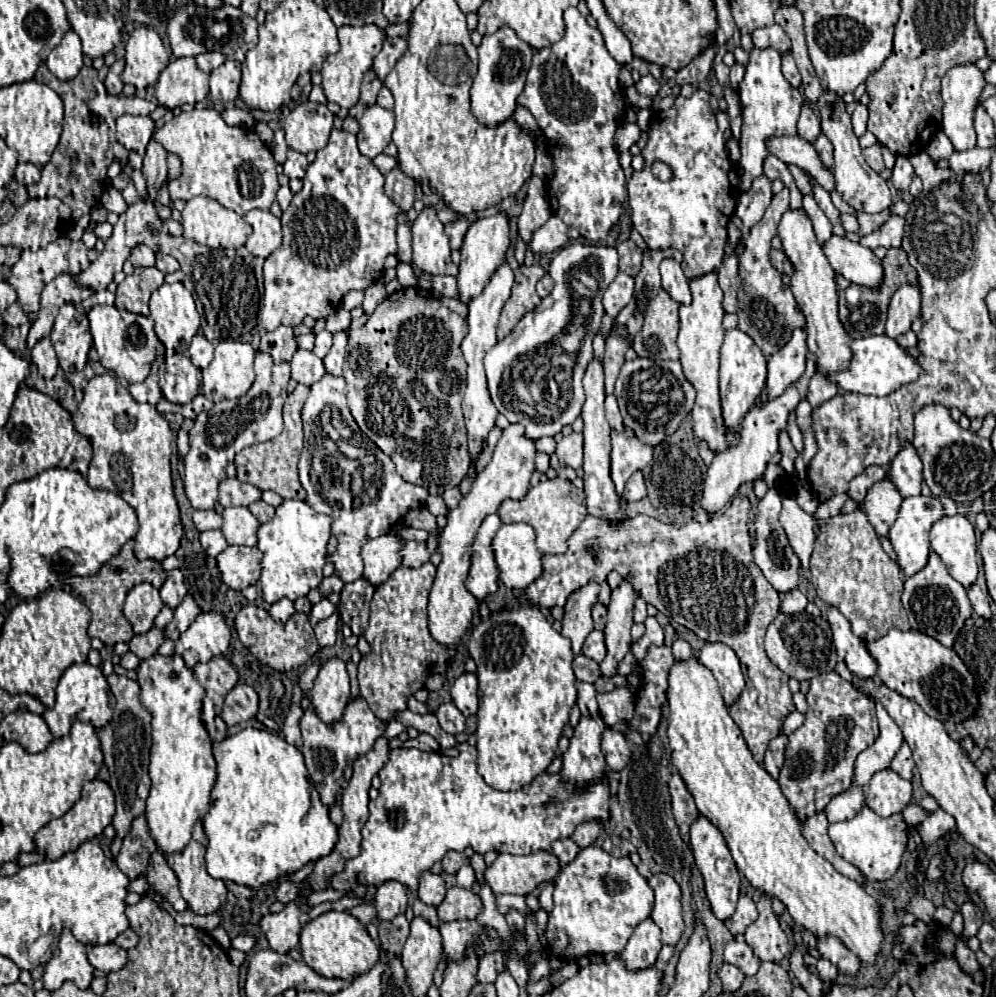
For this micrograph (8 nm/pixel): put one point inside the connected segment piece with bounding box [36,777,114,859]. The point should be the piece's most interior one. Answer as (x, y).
(87, 819)

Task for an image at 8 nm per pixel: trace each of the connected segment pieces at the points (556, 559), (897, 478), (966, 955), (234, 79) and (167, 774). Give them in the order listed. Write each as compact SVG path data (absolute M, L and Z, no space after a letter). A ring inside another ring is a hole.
M738 495L724 513L710 521L690 521L680 527L662 523L650 515L624 517L622 521L588 515L568 539L566 553L542 557L542 575L532 581L520 597L542 609L552 609L564 605L568 595L584 587L590 579L602 583L606 575L616 569L634 585L644 601L654 605L660 613L688 627L704 641L718 641L732 647L742 663L746 689L728 711L740 727L754 759L762 765L768 743L780 735L784 719L796 711L796 707L786 675L766 659L762 647L764 633L780 611L780 599L754 563L752 537L746 525L748 511L748 499ZM588 539L598 539L598 559L592 559L586 551Z
M906 443L896 457L888 465L888 475L892 477L896 489L902 497L920 495L920 483L922 483L922 461L912 447L912 443Z
M958 935L958 939L956 939L956 959L962 965L962 969L968 971L968 973L978 971L978 967L980 967L978 959L976 959L976 953L966 947L966 939L962 935Z
M226 59L224 65L210 73L210 99L232 103L238 97L240 85L240 63L234 59Z
M152 655L138 667L140 703L152 715L152 747L150 747L150 795L146 799L148 831L166 855L182 851L192 835L196 821L204 819L210 807L210 791L216 781L216 761L212 741L200 721L204 691L192 677L192 671L178 655Z

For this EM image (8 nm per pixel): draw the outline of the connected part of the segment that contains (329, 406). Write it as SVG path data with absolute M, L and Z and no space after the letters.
M324 375L318 383L312 385L310 397L304 403L302 411L304 421L304 449L298 461L300 483L306 489L306 503L316 513L326 513L332 517L332 535L338 539L338 547L328 561L334 563L334 575L338 575L344 583L352 583L362 577L362 557L360 549L366 541L390 533L390 529L412 509L420 509L426 505L428 491L420 485L404 481L396 471L390 457L386 457L356 425L350 409L346 405L346 381L342 377Z

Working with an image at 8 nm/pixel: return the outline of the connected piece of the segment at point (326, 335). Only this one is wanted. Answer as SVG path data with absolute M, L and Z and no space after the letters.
M324 329L322 333L318 333L318 335L316 335L316 341L314 341L314 349L312 349L312 353L314 353L316 357L324 359L324 357L328 355L330 347L332 347L332 333Z

